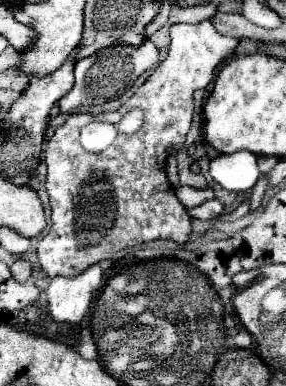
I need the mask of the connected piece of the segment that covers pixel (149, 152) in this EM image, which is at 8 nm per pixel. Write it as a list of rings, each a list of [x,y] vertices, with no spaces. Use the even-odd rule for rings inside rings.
[[[209,21],[197,25],[175,23],[169,33],[169,55],[153,69],[151,77],[123,107],[97,115],[73,113],[47,141],[45,187],[51,205],[51,229],[39,243],[37,257],[43,271],[53,277],[45,295],[49,313],[55,321],[79,323],[87,313],[93,295],[103,285],[103,271],[93,263],[109,259],[113,253],[145,241],[173,239],[177,243],[185,243],[189,239],[193,219],[177,199],[167,179],[167,157],[185,143],[185,135],[189,133],[195,113],[193,93],[215,79],[219,63],[235,51],[239,41],[217,33]],[[131,109],[143,109],[145,113],[145,121],[137,133],[119,133],[117,139],[101,153],[89,153],[81,147],[79,131],[83,125],[91,121],[109,121],[117,125]]]

